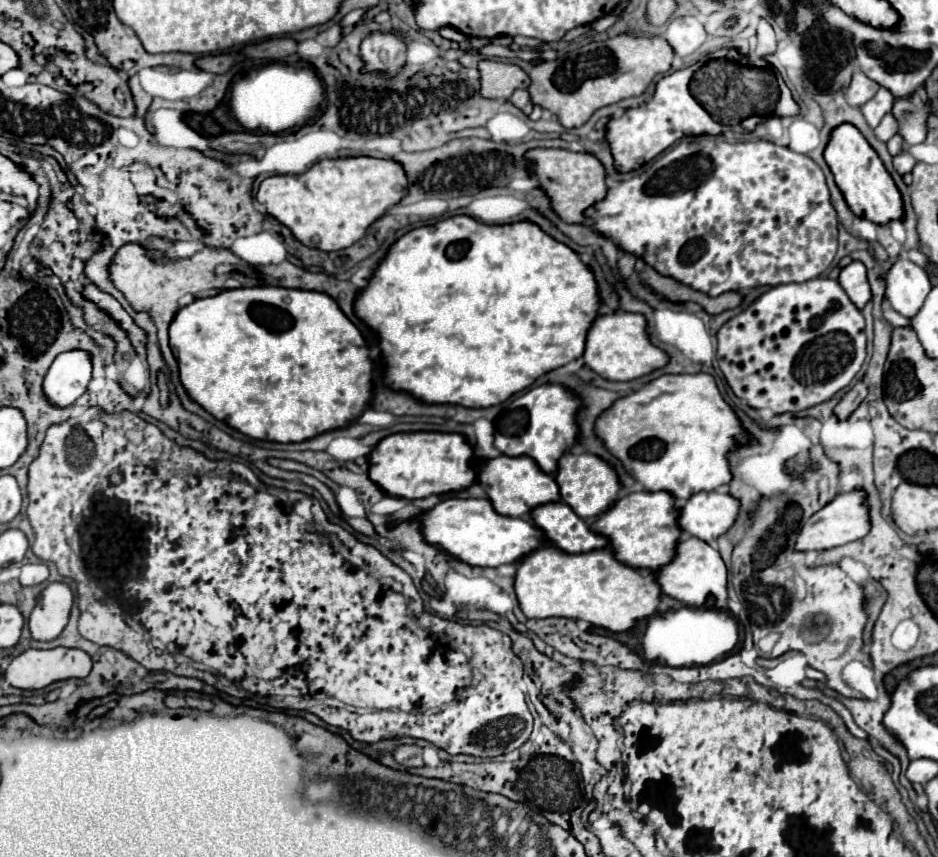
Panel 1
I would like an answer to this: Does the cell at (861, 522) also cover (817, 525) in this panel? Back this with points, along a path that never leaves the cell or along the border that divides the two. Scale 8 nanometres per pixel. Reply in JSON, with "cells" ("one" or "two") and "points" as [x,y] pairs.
{"cells":"one","points":[[839,524]]}

